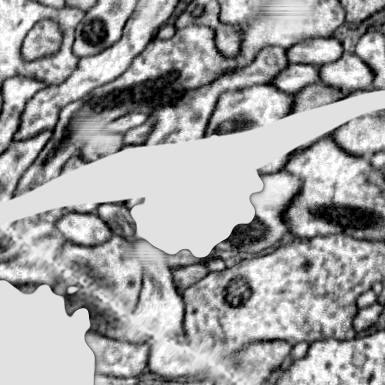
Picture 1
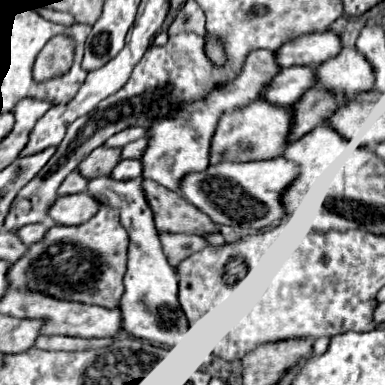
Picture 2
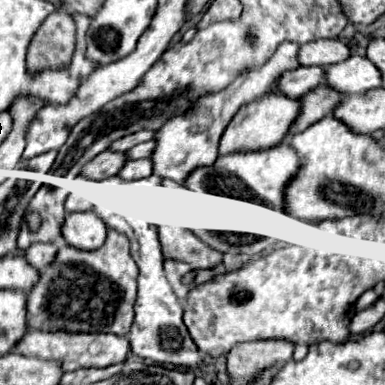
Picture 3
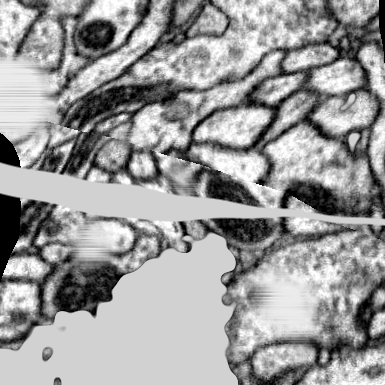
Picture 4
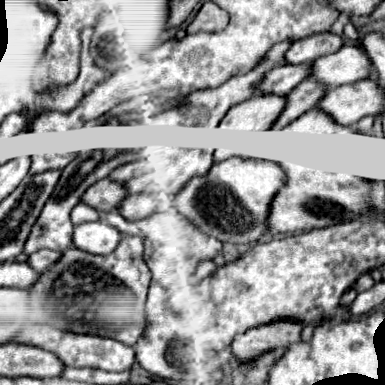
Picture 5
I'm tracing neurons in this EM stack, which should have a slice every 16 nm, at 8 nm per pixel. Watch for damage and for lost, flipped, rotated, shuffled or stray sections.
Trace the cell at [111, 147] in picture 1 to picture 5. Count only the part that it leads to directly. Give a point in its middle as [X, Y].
[106, 195]

